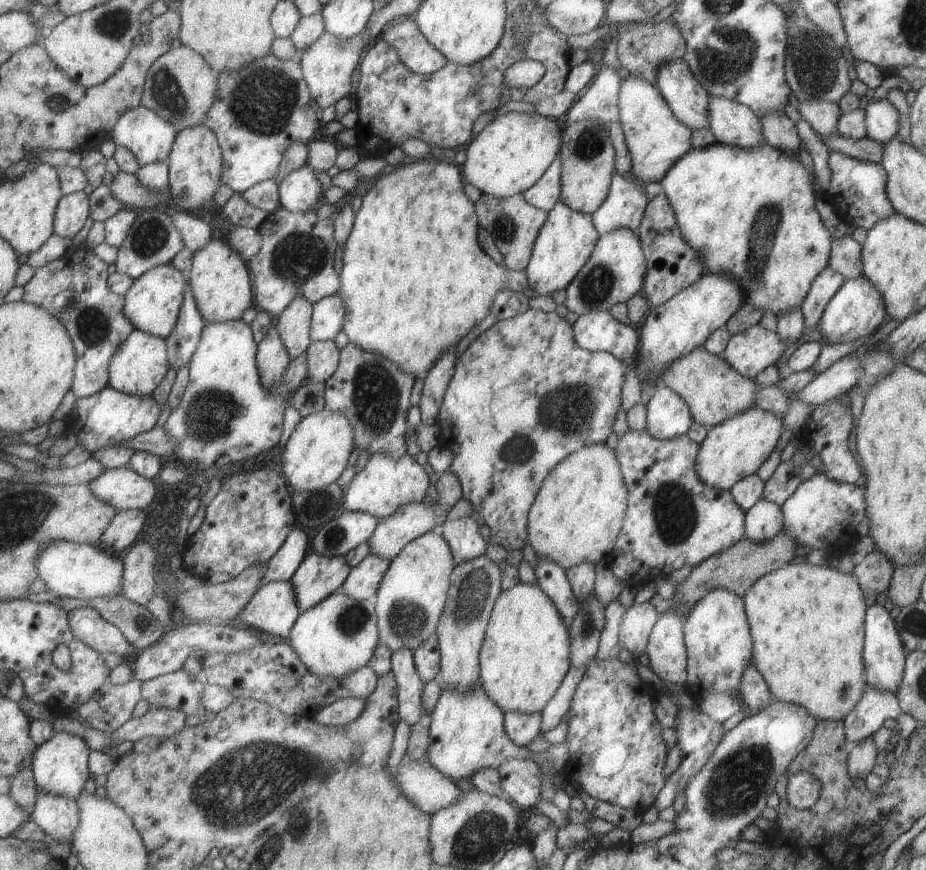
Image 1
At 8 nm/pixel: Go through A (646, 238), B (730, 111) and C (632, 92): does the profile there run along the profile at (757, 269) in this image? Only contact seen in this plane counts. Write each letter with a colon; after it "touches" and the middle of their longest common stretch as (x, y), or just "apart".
A: touches (672, 210)
B: touches (740, 147)
C: touches (673, 164)

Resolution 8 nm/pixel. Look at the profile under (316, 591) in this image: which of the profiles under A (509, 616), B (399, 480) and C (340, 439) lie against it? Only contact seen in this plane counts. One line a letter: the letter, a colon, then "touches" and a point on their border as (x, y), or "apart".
A: apart
B: apart
C: apart

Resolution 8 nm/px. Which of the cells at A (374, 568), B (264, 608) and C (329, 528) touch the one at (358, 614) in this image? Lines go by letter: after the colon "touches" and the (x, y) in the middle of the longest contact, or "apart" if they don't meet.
A: touches (353, 597)
B: touches (292, 625)
C: apart

